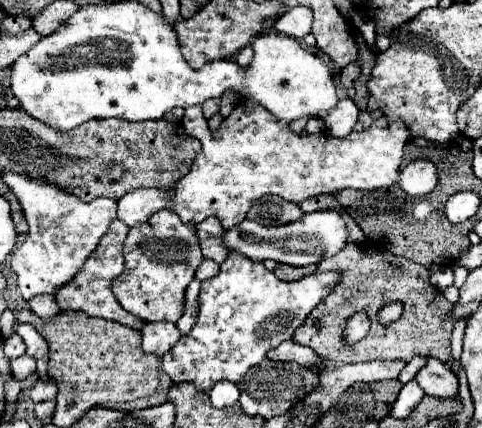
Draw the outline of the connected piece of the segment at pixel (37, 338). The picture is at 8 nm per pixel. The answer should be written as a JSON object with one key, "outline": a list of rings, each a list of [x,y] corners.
{"outline":[[[18,324],[16,334],[22,336],[24,344],[26,344],[26,354],[34,356],[38,370],[36,370],[36,380],[38,382],[50,382],[50,374],[48,374],[48,342],[34,330],[34,326],[30,324]]]}

